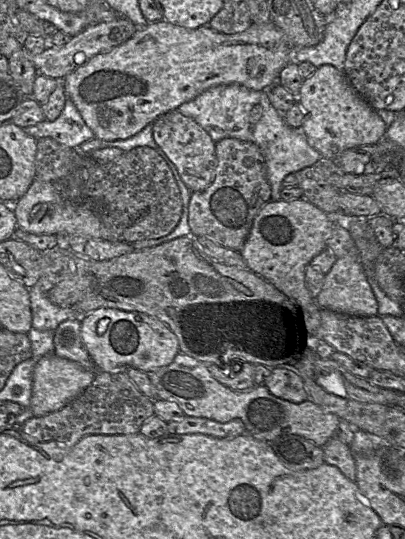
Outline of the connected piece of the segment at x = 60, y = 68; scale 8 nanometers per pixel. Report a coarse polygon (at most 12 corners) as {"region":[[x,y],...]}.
{"region":[[119,16],[87,27],[64,46],[28,51],[37,75],[63,79],[128,41]]}

